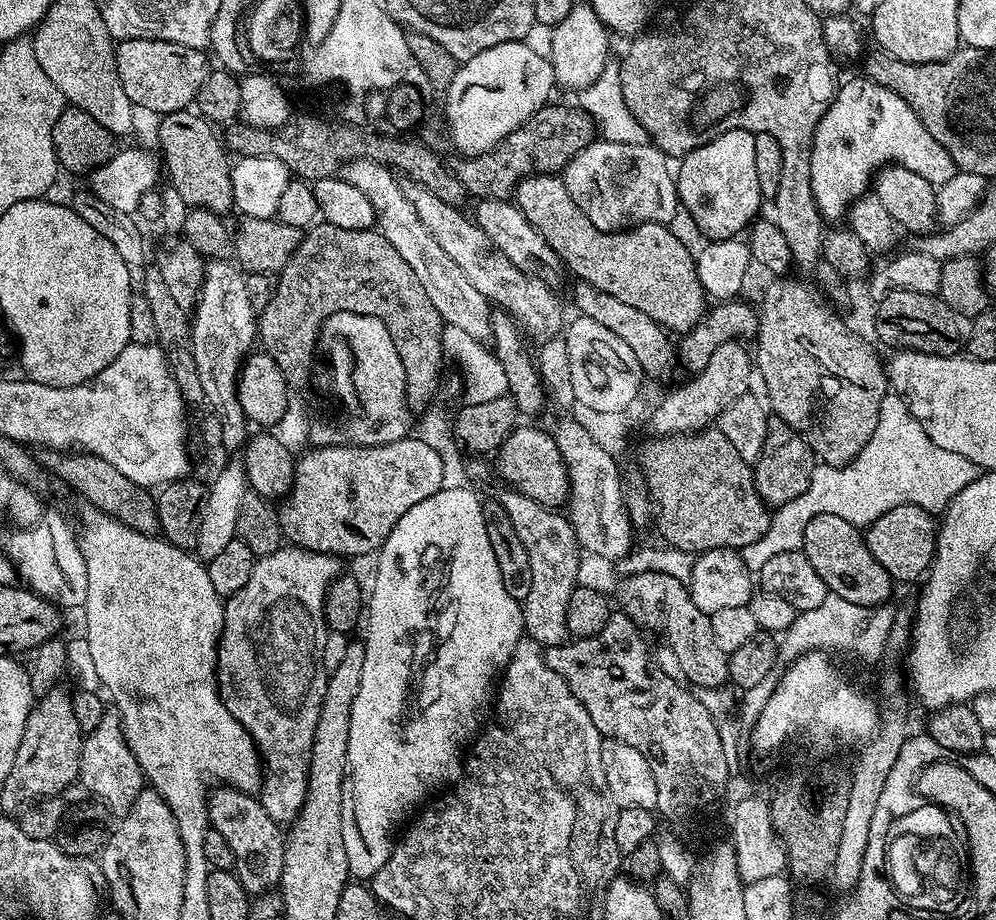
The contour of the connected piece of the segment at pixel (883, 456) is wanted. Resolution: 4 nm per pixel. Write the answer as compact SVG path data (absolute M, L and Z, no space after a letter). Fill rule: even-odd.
M889 394L882 402L878 426L874 426L870 442L866 442L859 454L842 468L817 463L810 478L810 486L802 490L794 502L786 502L781 508L775 509L770 530L766 530L758 542L750 542L750 546L742 549L744 564L750 573L756 574L777 554L801 551L806 522L818 514L846 518L846 522L864 530L882 518L886 510L894 510L894 506L913 504L933 514L943 513L952 499L970 482L974 482L977 475L976 465L962 458L962 454L934 446L926 430L922 430L922 426L913 418L904 397Z

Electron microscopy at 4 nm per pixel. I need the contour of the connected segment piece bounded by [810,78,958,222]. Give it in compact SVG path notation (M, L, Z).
M859 78L848 80L839 85L836 97L830 102L826 114L818 122L818 130L814 134L812 153L810 154L810 190L814 190L814 202L820 215L828 222L840 222L847 217L857 196L867 193L874 177L881 166L897 164L906 166L906 170L914 170L921 178L926 178L933 186L950 182L958 171L954 158L930 138L930 130L922 126L918 114L894 94L894 90L886 90L886 86L878 86L873 80Z

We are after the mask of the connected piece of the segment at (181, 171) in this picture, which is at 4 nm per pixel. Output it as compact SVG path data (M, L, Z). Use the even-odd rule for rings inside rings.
M185 110L183 112L170 112L159 117L160 120L160 148L164 151L162 155L162 168L166 173L167 183L174 190L178 190L178 195L182 197L182 202L191 208L205 208L208 211L219 214L232 212L232 164L229 153L218 135L217 129L209 121L205 120L199 112L195 110Z

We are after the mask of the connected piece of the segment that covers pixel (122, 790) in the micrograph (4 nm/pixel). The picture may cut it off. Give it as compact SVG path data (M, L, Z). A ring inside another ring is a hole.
M105 710L98 726L84 736L84 745L80 751L79 783L93 796L96 804L106 806L113 817L124 816L134 806L134 798L144 791L146 781L130 746L124 737L120 716L115 710Z

